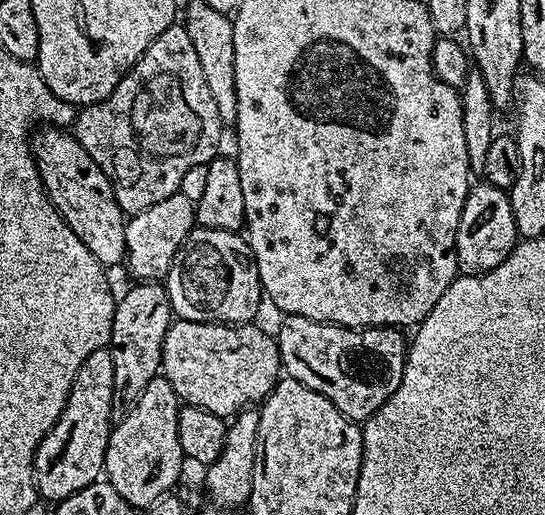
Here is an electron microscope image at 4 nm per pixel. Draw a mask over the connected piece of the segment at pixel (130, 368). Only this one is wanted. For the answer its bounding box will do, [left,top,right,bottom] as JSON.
[108,281,174,421]

